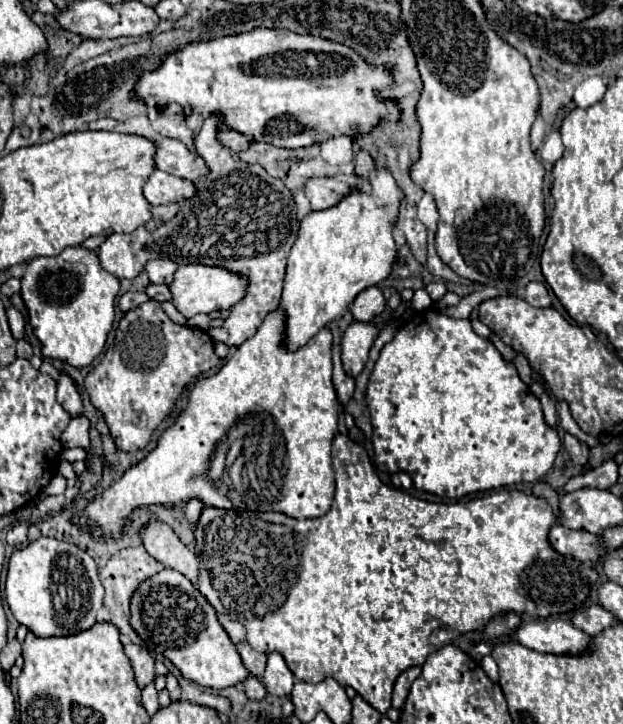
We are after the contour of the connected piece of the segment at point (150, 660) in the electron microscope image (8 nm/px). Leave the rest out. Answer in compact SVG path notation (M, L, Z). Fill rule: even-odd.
M128 643L124 645L124 651L132 663L134 675L136 675L136 683L140 689L144 689L148 683L154 681L156 673L154 673L154 657L152 653L144 647L144 645L136 645L136 643Z

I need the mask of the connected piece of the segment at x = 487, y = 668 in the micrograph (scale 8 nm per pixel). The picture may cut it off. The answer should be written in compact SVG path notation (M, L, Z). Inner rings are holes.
M491 655L484 656L480 662L480 666L482 667L482 669L484 669L485 673L492 681L498 682L498 665Z

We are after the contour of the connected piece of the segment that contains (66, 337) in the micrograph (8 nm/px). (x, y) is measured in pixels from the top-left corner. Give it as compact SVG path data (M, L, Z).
M66 247L56 257L34 257L22 277L20 293L28 307L28 321L34 335L42 343L42 355L76 369L92 365L112 329L118 289L120 281L102 269L94 251L84 247Z

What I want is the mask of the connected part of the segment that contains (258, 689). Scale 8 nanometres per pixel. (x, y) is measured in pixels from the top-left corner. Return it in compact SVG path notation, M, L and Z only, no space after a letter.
M250 675L242 685L244 685L244 691L246 691L248 699L252 699L252 701L262 701L262 699L266 697L266 687L262 685L262 681L260 681L258 677Z

